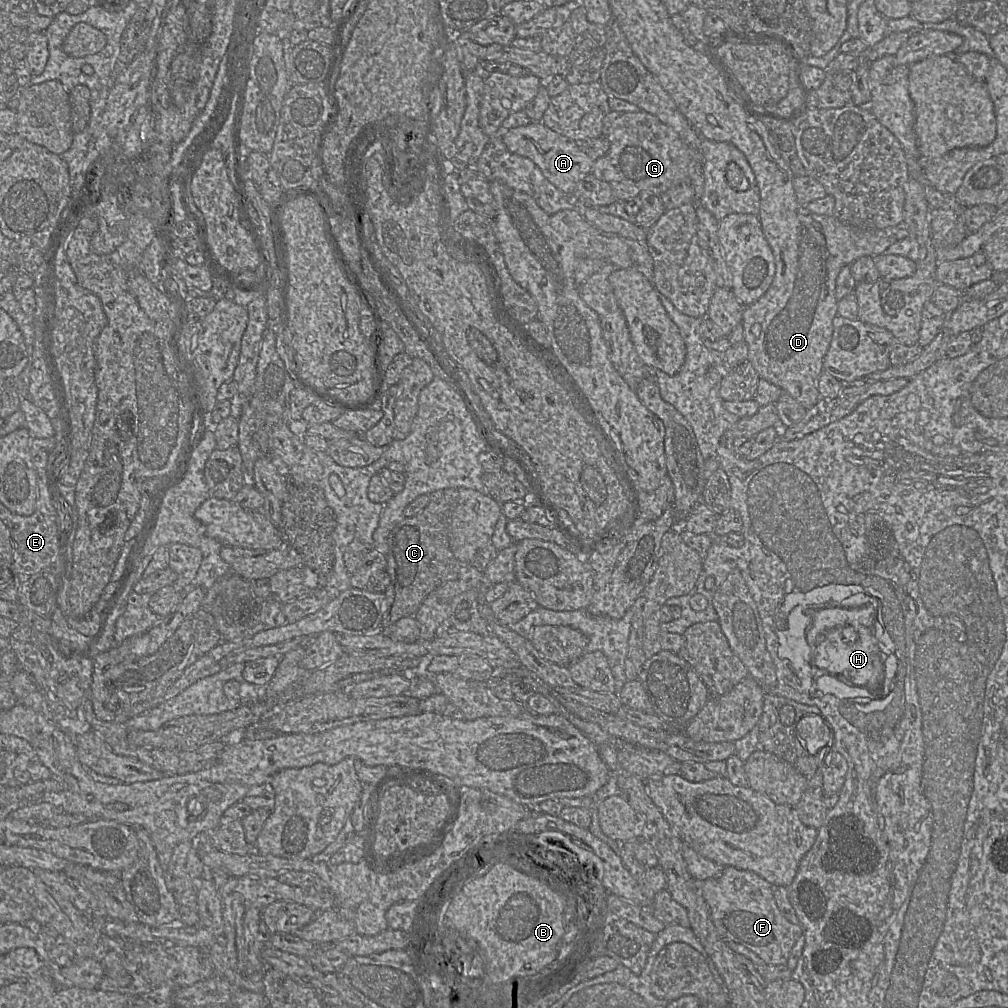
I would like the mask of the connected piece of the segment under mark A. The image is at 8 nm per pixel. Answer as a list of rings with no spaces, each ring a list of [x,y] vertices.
[[[542,122],[501,131],[499,135],[510,152],[532,160],[544,177],[565,194],[573,195],[580,180],[592,171],[594,161],[579,148],[576,141],[551,130]]]

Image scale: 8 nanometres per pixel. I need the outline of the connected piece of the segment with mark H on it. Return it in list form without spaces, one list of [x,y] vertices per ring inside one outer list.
[[[870,602],[858,607],[829,606],[817,609],[807,630],[807,639],[812,641],[813,636],[820,635],[827,641],[816,646],[814,666],[853,686],[878,691],[884,680],[885,668],[884,654],[875,634],[878,621],[881,622],[879,610]]]

